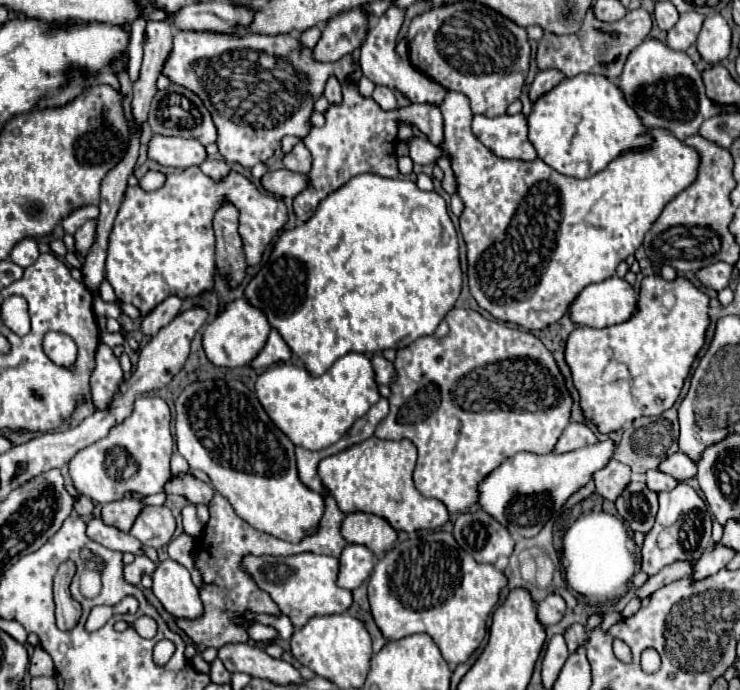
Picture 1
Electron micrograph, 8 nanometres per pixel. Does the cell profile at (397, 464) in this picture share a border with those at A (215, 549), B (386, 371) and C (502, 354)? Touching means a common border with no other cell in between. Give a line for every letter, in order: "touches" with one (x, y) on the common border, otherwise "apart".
A: touches (320, 478)
B: apart
C: touches (414, 469)

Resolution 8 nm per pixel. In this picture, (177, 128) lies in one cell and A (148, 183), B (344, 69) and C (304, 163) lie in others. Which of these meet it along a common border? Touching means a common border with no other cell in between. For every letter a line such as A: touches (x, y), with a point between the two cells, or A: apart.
A: apart
B: touches (202, 104)
C: apart

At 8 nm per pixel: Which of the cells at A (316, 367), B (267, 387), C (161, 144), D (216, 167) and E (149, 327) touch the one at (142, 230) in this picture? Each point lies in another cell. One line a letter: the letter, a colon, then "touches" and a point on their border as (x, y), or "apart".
A: touches (278, 234)
B: apart
C: touches (184, 168)
D: touches (211, 176)
E: touches (162, 302)

